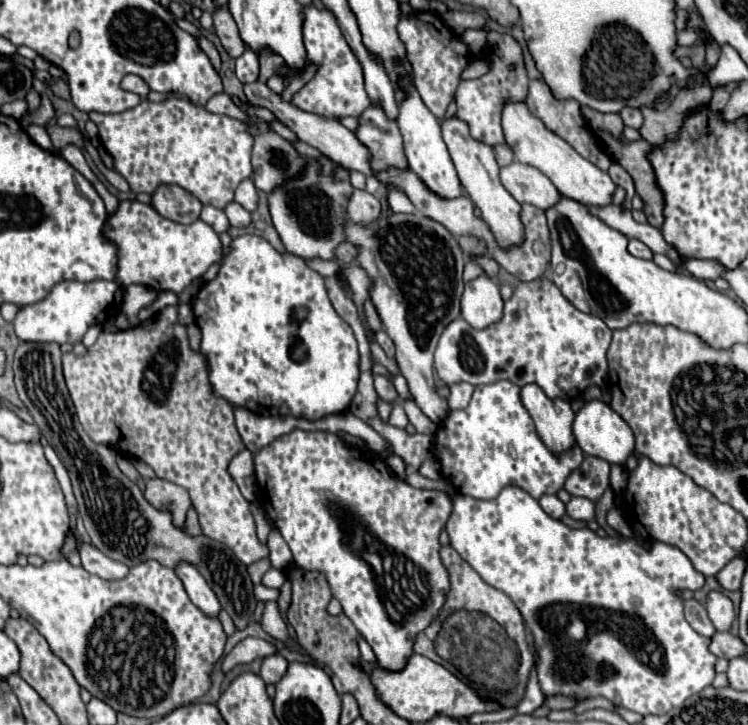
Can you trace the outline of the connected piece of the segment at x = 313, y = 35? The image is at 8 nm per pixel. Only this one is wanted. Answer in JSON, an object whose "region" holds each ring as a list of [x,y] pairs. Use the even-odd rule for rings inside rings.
{"region":[[[314,5],[304,7],[304,23],[302,37],[306,47],[306,65],[316,65],[316,75],[292,97],[292,105],[302,111],[316,113],[324,119],[340,119],[340,117],[360,117],[366,107],[370,107],[370,99],[364,91],[362,67],[350,51],[334,15],[328,9],[316,9]]]}

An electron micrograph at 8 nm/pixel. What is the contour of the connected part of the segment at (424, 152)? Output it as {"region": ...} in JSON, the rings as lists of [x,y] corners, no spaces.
{"region":[[[398,77],[398,87],[404,91],[404,99],[400,103],[400,115],[398,115],[398,127],[404,139],[404,153],[408,159],[408,165],[412,171],[416,171],[420,175],[420,179],[438,195],[446,197],[446,199],[454,199],[458,195],[462,195],[462,187],[460,187],[460,179],[458,173],[454,169],[454,163],[448,155],[448,147],[442,139],[440,133],[440,123],[438,119],[428,111],[428,107],[422,103],[414,83],[410,77]]]}

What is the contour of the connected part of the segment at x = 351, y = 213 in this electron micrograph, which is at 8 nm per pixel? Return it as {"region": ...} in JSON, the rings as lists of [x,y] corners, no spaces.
{"region":[[[354,189],[348,199],[346,213],[348,213],[348,219],[354,223],[370,223],[380,215],[380,201],[368,191]]]}

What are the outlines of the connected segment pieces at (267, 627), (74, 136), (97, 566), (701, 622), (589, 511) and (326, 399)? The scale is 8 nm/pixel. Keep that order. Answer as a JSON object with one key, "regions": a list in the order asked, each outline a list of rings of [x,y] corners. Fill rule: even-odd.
{"regions":[[[[268,601],[264,605],[264,613],[262,613],[261,626],[268,635],[272,635],[274,639],[286,641],[286,645],[294,645],[294,641],[290,641],[288,637],[287,623],[285,623],[278,603],[276,601]]],[[[52,123],[52,125],[46,125],[46,131],[48,131],[48,135],[52,139],[52,145],[56,149],[64,149],[70,143],[74,143],[78,147],[84,145],[82,143],[82,135],[76,129],[72,129],[72,127],[60,127],[60,125]]],[[[82,545],[80,549],[80,557],[82,557],[82,567],[92,573],[98,575],[106,581],[116,581],[116,579],[124,579],[128,575],[128,567],[124,563],[118,563],[110,557],[106,557],[102,551],[98,551],[94,545]]],[[[696,599],[684,601],[684,615],[686,615],[686,621],[692,625],[692,629],[698,631],[700,635],[712,637],[716,633],[716,627],[712,625],[712,621],[706,615],[706,607],[702,603],[698,603]]],[[[572,497],[566,505],[566,513],[572,519],[582,519],[582,521],[590,521],[594,519],[594,503],[586,497]]],[[[242,235],[232,241],[232,251],[224,257],[222,269],[218,277],[210,283],[204,283],[198,297],[194,299],[194,317],[198,327],[202,329],[202,345],[200,351],[208,357],[210,365],[210,383],[214,387],[214,395],[224,397],[232,407],[246,407],[248,411],[254,411],[256,415],[292,415],[292,417],[304,417],[308,421],[318,421],[334,413],[342,413],[350,407],[352,397],[356,395],[358,387],[358,375],[360,375],[360,355],[358,355],[358,343],[354,339],[354,333],[350,325],[340,319],[340,315],[334,311],[322,275],[312,271],[306,261],[298,255],[290,253],[278,253],[266,239],[258,235]]]]}

